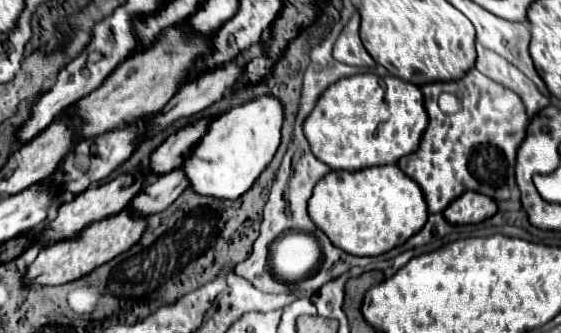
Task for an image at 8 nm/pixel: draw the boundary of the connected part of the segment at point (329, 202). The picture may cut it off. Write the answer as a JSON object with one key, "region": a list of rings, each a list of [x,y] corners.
{"region":[[[397,165],[367,167],[361,171],[329,171],[309,199],[311,221],[329,241],[351,255],[381,255],[405,243],[427,221],[425,197]]]}

